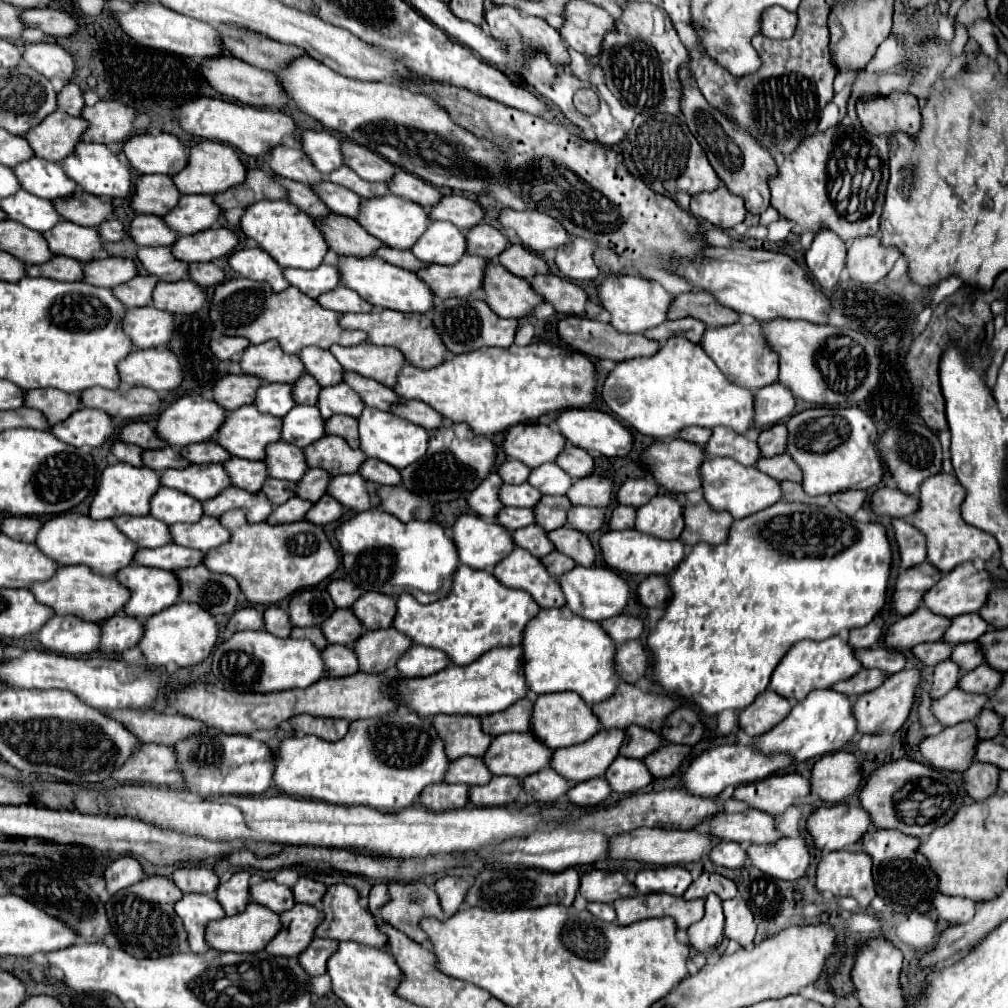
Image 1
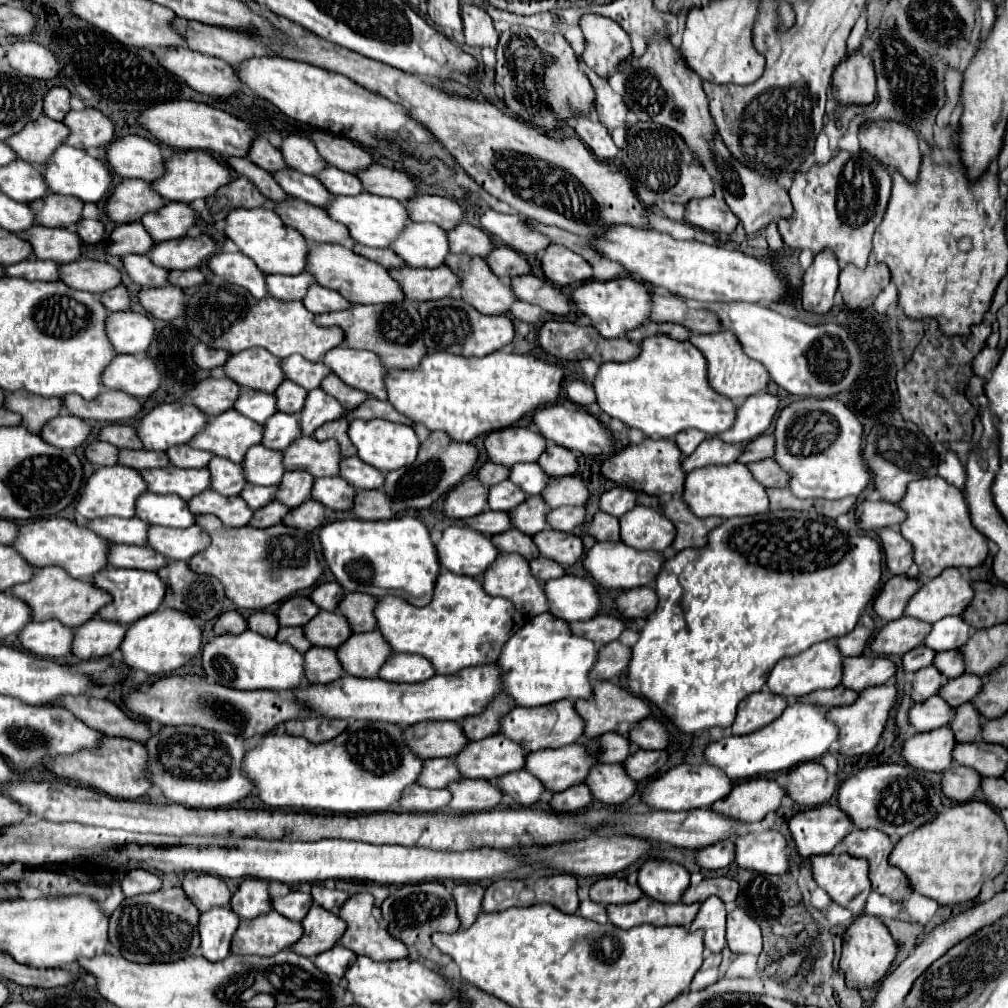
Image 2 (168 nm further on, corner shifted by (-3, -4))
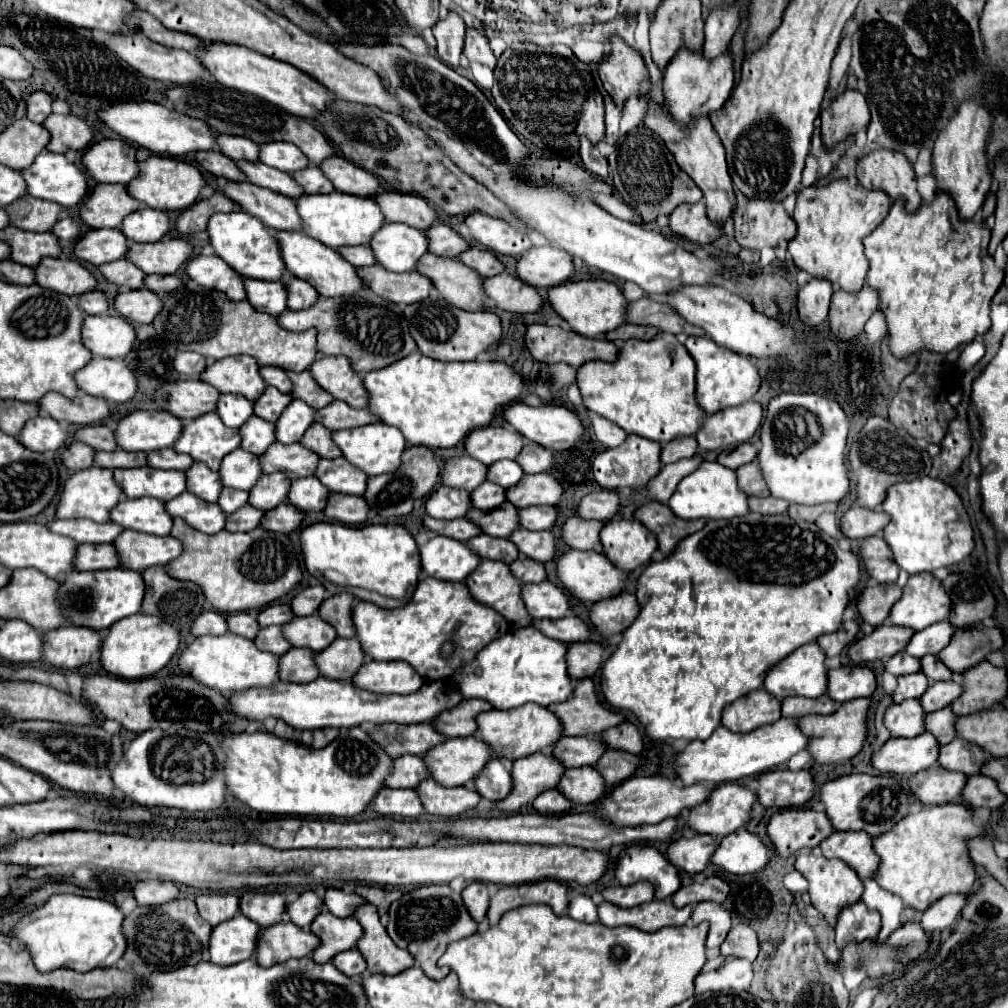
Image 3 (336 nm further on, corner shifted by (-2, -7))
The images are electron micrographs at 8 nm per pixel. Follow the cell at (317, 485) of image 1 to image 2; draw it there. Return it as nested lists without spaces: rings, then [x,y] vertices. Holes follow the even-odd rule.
[[[286,471],[278,485],[276,501],[294,509],[294,507],[302,505],[306,499],[310,499],[312,483],[314,483],[314,479],[306,471]]]

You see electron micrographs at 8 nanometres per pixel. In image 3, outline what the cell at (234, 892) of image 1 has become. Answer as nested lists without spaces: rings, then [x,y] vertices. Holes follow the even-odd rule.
[[[245,892],[241,896],[239,910],[261,928],[267,928],[281,920],[285,898],[279,892]]]

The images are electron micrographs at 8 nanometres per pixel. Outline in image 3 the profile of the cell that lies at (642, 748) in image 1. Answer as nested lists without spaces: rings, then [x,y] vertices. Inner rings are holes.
[[[563,736],[553,748],[553,756],[557,756],[557,760],[561,760],[567,768],[579,768],[579,766],[595,766],[599,758],[605,754],[605,750],[607,744],[603,742],[601,736],[595,738]]]

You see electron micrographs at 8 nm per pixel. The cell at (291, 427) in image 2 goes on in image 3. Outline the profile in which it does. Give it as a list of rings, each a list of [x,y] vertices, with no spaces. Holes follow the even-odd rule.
[[[251,416],[251,420],[247,420],[247,424],[243,424],[241,432],[243,432],[243,450],[253,452],[257,456],[265,454],[265,450],[277,440],[275,424],[267,422],[259,416]]]

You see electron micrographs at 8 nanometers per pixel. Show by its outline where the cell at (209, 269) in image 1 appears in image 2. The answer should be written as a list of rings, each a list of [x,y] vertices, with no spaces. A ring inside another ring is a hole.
[[[188,269],[188,271],[172,271],[168,273],[168,283],[180,289],[200,285],[204,281],[204,275],[198,269]]]

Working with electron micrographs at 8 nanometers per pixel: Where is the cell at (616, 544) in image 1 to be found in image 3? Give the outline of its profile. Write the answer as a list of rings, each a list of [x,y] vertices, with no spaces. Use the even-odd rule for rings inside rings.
[[[567,550],[557,558],[557,574],[565,588],[583,602],[599,602],[609,596],[621,594],[625,590],[625,584],[629,580],[629,572],[617,568],[605,554],[591,552],[591,550]]]

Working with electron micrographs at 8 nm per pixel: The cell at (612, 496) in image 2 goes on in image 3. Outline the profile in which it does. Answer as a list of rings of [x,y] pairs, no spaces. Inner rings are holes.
[[[613,490],[591,492],[577,506],[577,514],[587,520],[609,522],[617,512],[619,512],[619,496]]]

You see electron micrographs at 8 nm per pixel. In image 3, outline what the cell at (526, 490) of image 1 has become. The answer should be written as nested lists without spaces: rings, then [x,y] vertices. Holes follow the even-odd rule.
[[[485,482],[481,484],[473,494],[471,494],[471,504],[479,510],[495,510],[499,508],[503,502],[507,500],[507,494],[505,494],[505,488],[499,488],[499,484],[493,484],[493,482]]]

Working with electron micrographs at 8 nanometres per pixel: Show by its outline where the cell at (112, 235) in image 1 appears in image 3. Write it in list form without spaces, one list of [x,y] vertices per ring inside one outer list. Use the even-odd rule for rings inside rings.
[[[63,216],[59,220],[59,224],[55,224],[53,228],[55,236],[59,236],[61,240],[79,240],[81,238],[81,224],[69,216]]]

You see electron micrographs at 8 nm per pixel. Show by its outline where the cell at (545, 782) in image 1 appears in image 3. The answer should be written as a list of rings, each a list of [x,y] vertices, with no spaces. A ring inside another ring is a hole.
[[[493,760],[493,764],[487,764],[487,768],[477,776],[475,788],[483,798],[499,802],[513,790],[513,776],[499,760]]]

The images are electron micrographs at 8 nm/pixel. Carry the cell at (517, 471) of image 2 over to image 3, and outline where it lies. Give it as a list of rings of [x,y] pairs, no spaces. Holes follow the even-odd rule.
[[[499,460],[499,464],[491,464],[487,472],[487,480],[493,480],[495,484],[503,488],[511,488],[521,482],[525,476],[523,468],[515,460]]]

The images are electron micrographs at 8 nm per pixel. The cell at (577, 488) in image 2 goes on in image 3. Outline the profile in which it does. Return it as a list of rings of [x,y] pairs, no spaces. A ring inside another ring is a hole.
[[[527,474],[523,484],[507,490],[507,500],[517,508],[557,506],[563,496],[561,482],[551,474]]]

